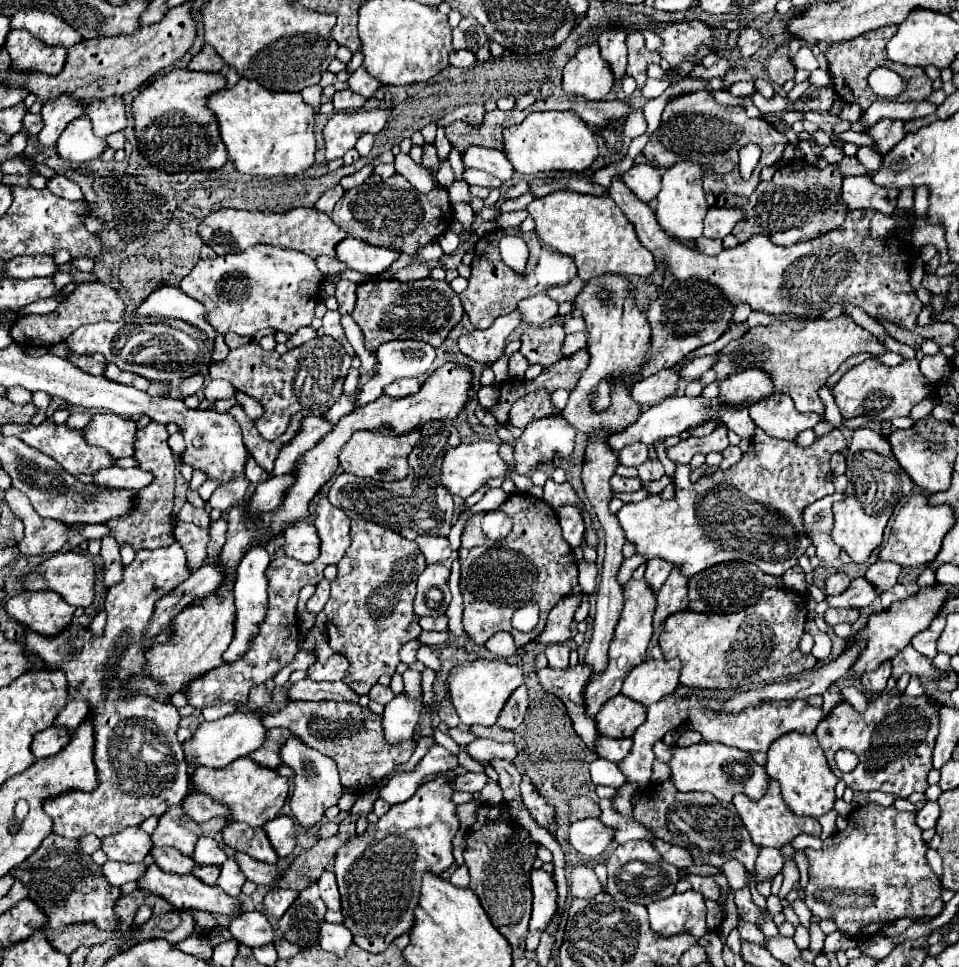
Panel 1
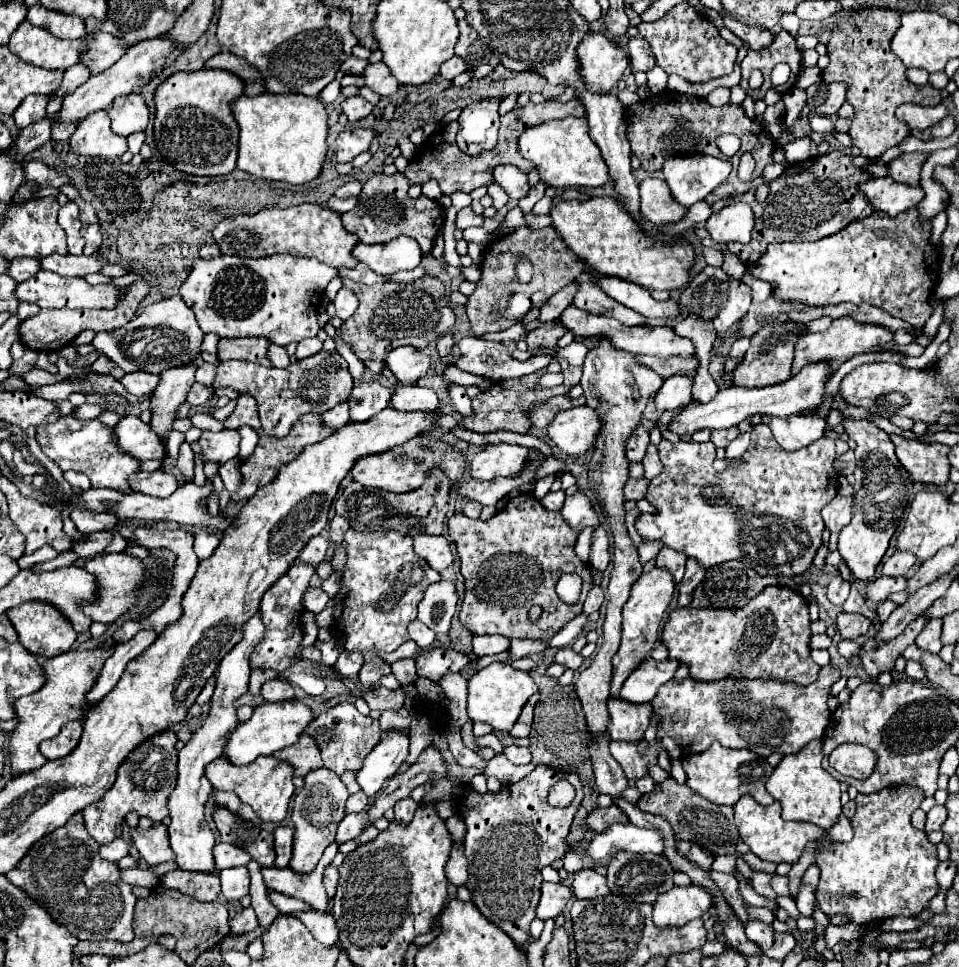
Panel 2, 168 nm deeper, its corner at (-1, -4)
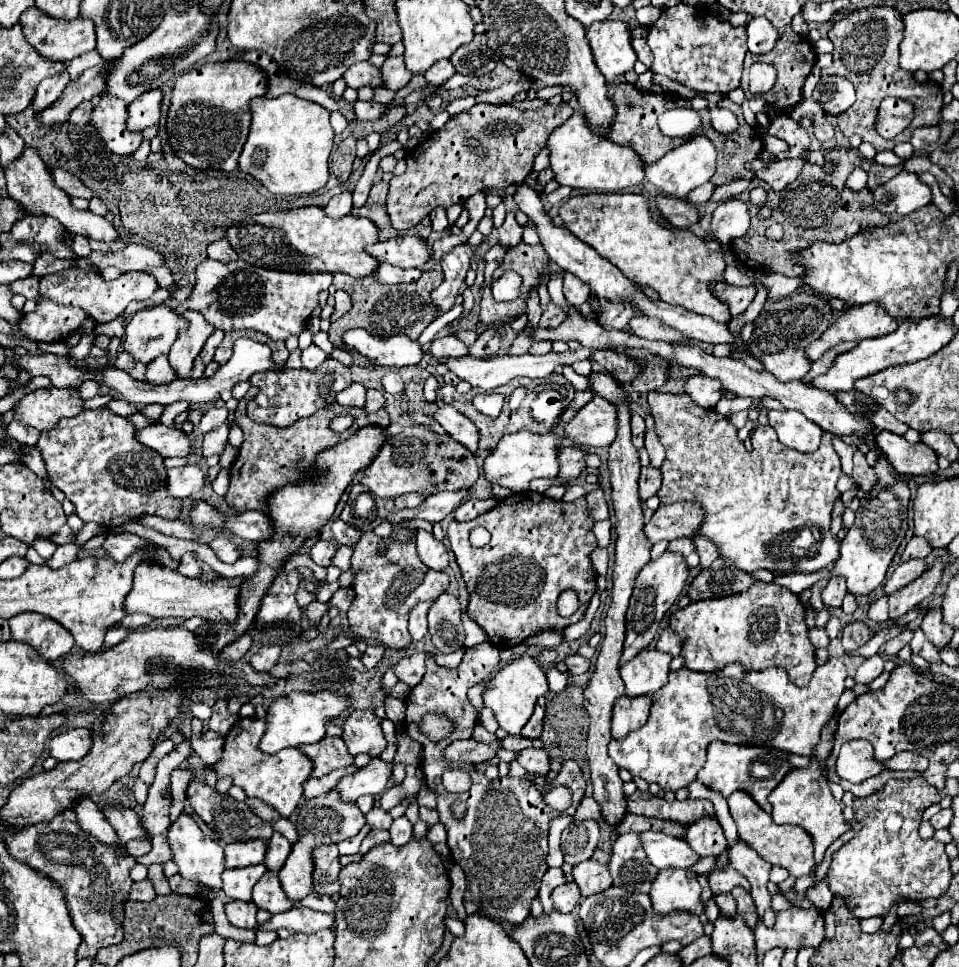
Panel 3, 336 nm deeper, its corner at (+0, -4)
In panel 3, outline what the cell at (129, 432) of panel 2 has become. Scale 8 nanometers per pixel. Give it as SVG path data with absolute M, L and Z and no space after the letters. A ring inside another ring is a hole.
M162 423L136 431L136 441L162 457L186 457L190 451L190 439L186 433L176 427L164 427Z

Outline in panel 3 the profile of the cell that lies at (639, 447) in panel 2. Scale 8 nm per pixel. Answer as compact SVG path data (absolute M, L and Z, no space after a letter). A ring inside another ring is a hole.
M632 413L632 443L636 449L644 447L644 433L646 433L644 419L638 413Z

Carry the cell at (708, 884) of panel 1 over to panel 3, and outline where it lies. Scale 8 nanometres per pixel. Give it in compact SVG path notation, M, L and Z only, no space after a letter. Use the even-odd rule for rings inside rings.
M734 887L734 889L732 889L732 897L736 899L736 905L738 905L738 917L740 917L750 929L754 929L756 923L758 923L758 917L756 917L756 911L754 911L754 903L752 903L750 893L746 893L742 887Z

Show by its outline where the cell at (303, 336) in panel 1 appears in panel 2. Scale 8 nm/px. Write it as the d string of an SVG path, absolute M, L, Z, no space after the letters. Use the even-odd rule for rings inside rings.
M319 337L303 339L303 341L297 345L295 357L297 357L297 359L305 359L305 357L309 357L309 355L317 355L321 349L323 349L323 343L319 341Z

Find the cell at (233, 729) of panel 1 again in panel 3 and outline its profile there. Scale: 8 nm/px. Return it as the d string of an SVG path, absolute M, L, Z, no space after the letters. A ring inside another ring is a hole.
M292 691L284 697L276 697L270 705L268 705L268 713L264 717L266 721L266 731L262 735L262 741L258 745L258 749L262 753L274 755L280 749L286 747L300 747L300 745L308 745L308 743L316 743L318 739L322 739L326 735L326 719L336 717L340 711L344 711L348 707L346 699L330 693L330 691L322 691L322 693L298 693Z

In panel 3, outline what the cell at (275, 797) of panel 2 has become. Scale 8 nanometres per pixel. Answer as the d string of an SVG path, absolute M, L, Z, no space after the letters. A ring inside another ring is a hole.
M256 717L240 719L226 735L224 755L216 765L212 765L212 771L218 775L218 779L230 777L232 785L242 787L248 797L258 797L266 801L272 809L276 809L282 817L290 817L302 799L302 783L310 777L312 763L298 749L278 751L276 755L260 755L256 747L258 739L262 739L262 729L264 729L264 719Z

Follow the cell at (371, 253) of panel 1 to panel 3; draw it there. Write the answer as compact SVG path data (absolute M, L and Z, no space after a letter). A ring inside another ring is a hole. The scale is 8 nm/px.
M398 235L384 243L374 243L366 247L366 253L370 253L380 263L390 263L400 269L422 267L430 259L426 243L416 235Z

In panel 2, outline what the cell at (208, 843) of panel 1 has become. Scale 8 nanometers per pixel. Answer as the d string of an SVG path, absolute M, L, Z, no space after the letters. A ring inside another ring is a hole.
M219 843L215 847L215 865L217 869L229 869L229 867L239 867L239 865L247 865L251 861L251 855L239 847L227 845L227 843Z

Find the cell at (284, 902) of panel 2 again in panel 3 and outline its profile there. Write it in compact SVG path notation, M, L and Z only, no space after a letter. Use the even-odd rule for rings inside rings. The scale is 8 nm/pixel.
M266 873L262 875L262 879L254 885L254 895L252 901L260 907L266 909L270 913L282 913L292 909L296 903L284 893L284 889L280 887L278 875L276 873Z

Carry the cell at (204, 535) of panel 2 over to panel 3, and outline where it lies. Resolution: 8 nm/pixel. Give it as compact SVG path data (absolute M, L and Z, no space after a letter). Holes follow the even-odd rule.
M216 537L212 543L208 543L208 547L210 547L210 549L218 555L218 559L224 561L224 563L234 563L234 561L240 557L236 545L234 545L228 537Z

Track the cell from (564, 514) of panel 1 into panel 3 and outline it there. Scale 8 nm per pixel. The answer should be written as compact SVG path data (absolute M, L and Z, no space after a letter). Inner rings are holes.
M602 489L590 491L584 499L586 499L586 511L588 511L588 515L590 515L594 521L602 521L602 519L608 519L608 517L610 517Z

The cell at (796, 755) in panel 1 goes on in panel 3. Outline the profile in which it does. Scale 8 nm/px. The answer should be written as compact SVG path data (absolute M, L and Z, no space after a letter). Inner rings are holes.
M812 757L810 765L804 769L792 769L770 793L770 803L772 803L772 819L774 823L792 823L808 831L814 839L814 861L816 865L822 863L824 851L842 835L850 829L848 821L842 815L842 805L834 799L828 781L822 775L820 763Z

